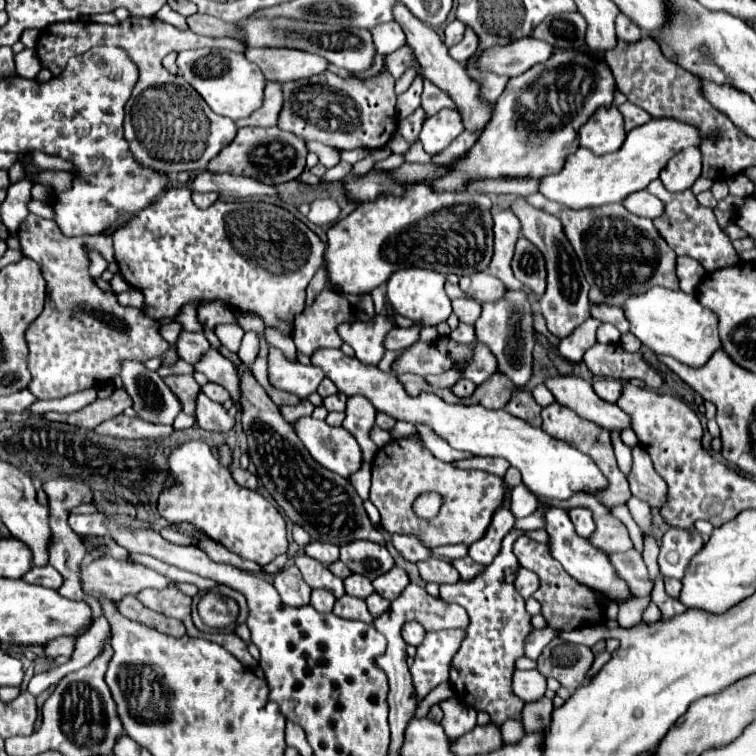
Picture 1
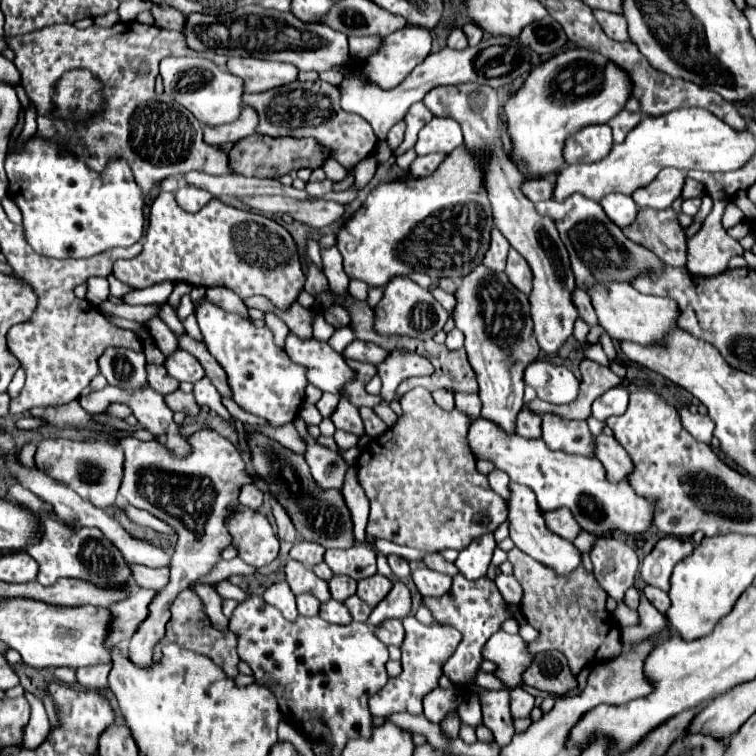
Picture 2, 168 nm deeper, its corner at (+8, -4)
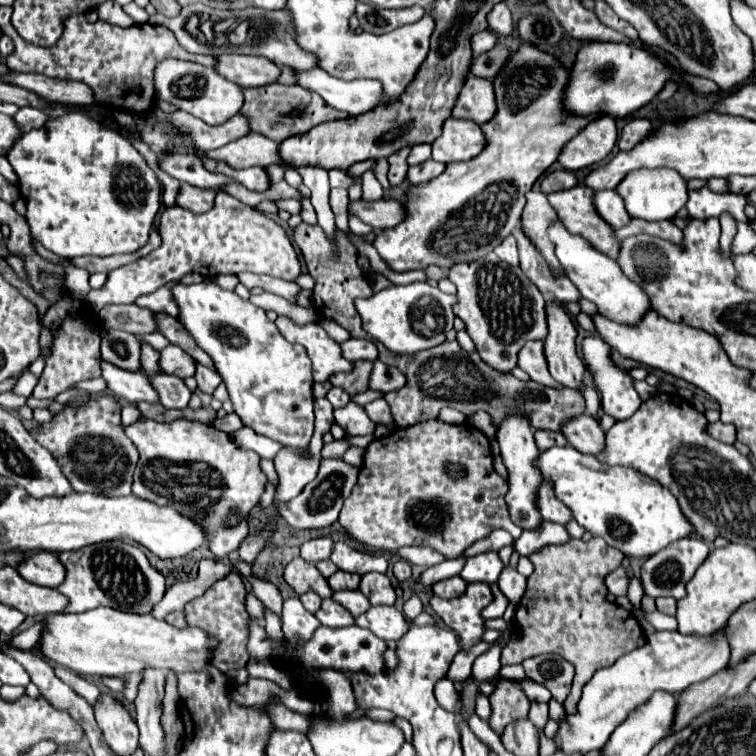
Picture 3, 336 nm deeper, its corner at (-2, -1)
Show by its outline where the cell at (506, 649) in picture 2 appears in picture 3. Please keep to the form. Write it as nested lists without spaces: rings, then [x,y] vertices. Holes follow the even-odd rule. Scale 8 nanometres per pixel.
[[[501,678],[493,690],[493,694],[489,696],[491,702],[491,720],[489,726],[501,734],[503,728],[511,722],[515,722],[517,718],[527,718],[529,712],[529,700],[523,692],[523,688],[507,678]]]

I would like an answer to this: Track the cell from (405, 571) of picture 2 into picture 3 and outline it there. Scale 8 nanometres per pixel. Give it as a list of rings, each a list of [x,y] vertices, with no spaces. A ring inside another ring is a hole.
[[[405,560],[395,562],[395,566],[393,566],[393,574],[395,574],[395,578],[397,578],[399,582],[409,580],[409,578],[411,578],[411,566],[409,566],[409,562],[405,562]]]

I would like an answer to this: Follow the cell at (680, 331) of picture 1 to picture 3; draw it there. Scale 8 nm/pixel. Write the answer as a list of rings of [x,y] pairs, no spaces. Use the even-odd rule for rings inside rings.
[[[559,222],[549,228],[549,238],[555,244],[555,256],[563,264],[567,278],[579,288],[583,298],[597,304],[597,308],[603,316],[607,316],[609,320],[615,320],[619,324],[635,326],[643,318],[643,312],[651,310],[651,298],[647,296],[647,292],[641,292],[639,284],[635,284],[633,280],[627,280],[627,276],[623,276],[623,270],[619,268],[619,264],[613,262],[611,258],[607,258],[605,254],[597,252],[591,244],[587,244],[587,240],[583,240],[581,236],[569,234],[567,228]]]

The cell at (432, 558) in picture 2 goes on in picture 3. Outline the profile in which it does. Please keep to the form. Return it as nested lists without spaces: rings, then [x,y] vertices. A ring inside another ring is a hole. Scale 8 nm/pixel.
[[[405,546],[405,548],[399,550],[399,554],[407,562],[423,566],[423,568],[435,566],[435,564],[439,564],[439,562],[445,560],[445,556],[441,552],[435,552],[433,548],[419,548],[419,546]]]

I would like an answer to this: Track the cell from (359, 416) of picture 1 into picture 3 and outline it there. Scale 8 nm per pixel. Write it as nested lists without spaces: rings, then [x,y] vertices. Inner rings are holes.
[[[349,402],[345,408],[335,410],[335,422],[347,434],[353,434],[353,436],[373,436],[375,432],[375,422],[371,422],[365,408],[355,402]]]

